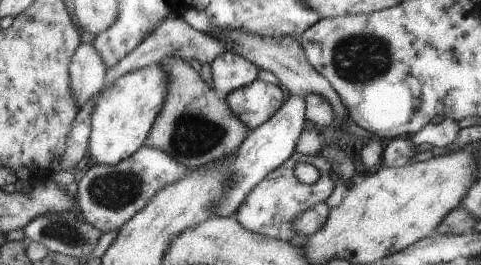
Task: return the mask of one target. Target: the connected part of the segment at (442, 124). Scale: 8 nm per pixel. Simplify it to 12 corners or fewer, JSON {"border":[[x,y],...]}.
{"border":[[448,117],[422,125],[408,141],[433,150],[450,145],[458,125]]}

